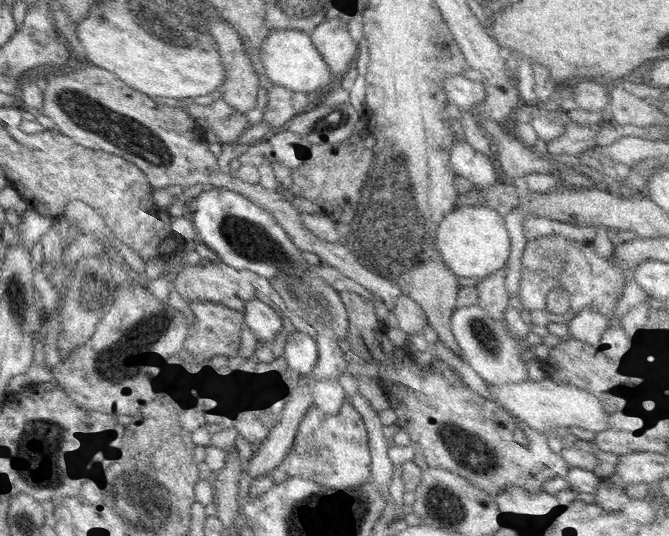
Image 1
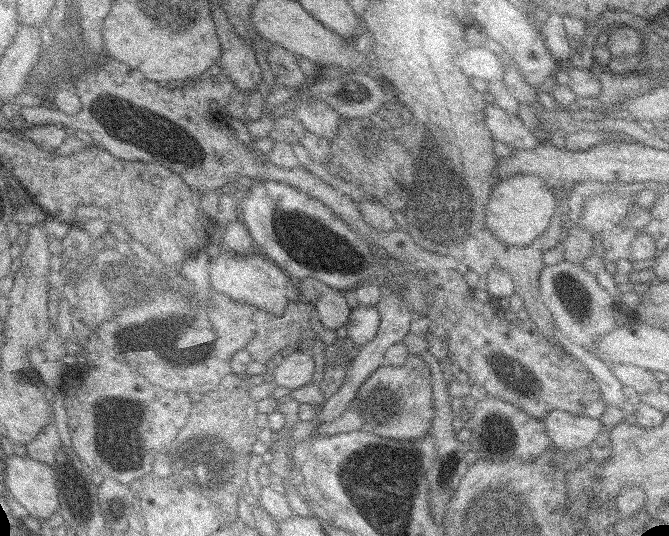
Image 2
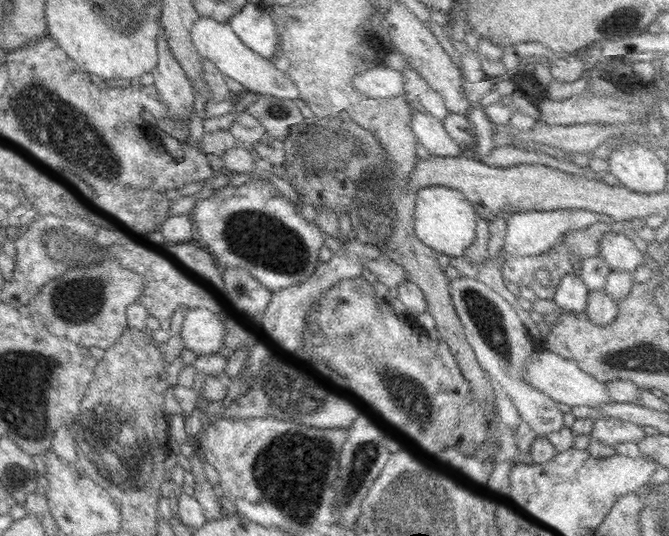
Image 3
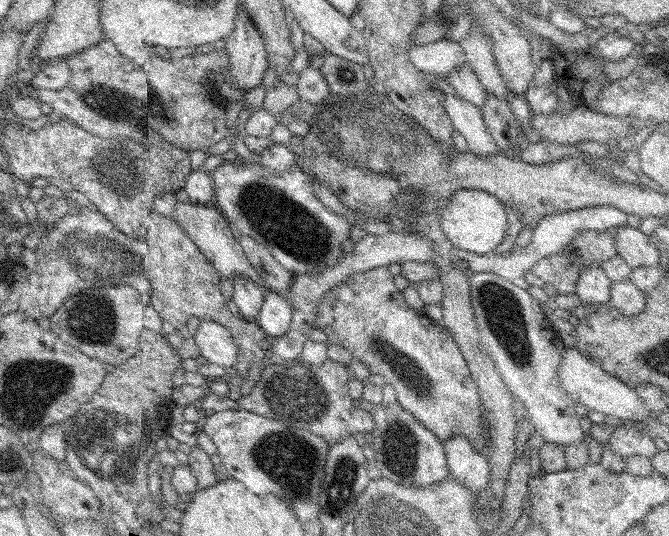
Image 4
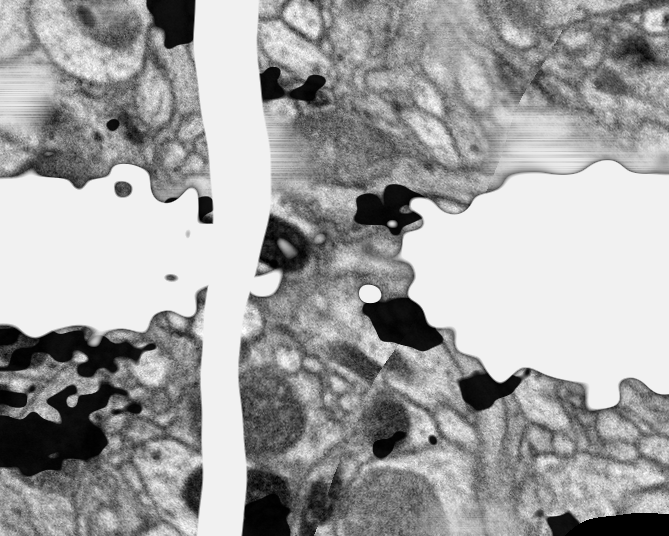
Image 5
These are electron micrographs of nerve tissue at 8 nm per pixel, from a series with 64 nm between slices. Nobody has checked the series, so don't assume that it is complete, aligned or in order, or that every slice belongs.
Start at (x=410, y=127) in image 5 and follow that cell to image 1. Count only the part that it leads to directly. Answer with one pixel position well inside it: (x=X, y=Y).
(x=466, y=162)

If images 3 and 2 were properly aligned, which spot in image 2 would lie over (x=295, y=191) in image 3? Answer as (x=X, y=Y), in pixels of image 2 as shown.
(x=342, y=192)

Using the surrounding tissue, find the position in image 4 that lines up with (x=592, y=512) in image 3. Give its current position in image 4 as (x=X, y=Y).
(x=605, y=532)

